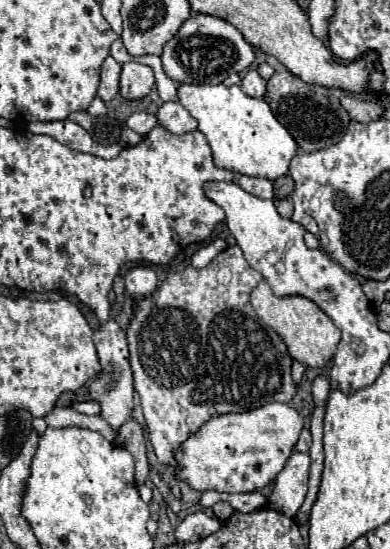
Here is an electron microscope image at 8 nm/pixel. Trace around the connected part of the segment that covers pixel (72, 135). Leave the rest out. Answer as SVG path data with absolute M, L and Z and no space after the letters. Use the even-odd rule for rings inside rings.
M70 119L46 121L46 123L42 123L42 121L28 123L28 131L36 133L36 135L50 135L74 151L90 153L96 157L116 157L122 151L122 145L118 145L118 143L116 145L96 143L86 129L82 129L78 123L74 123Z

